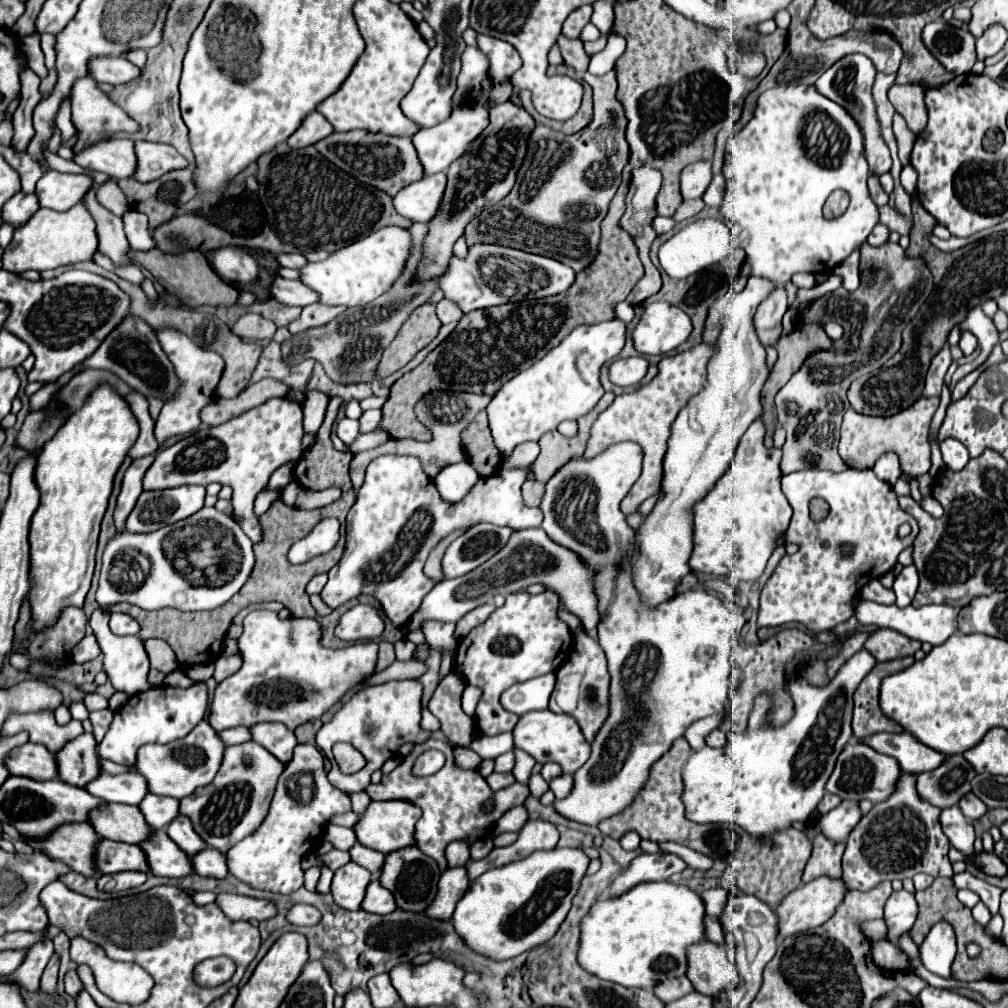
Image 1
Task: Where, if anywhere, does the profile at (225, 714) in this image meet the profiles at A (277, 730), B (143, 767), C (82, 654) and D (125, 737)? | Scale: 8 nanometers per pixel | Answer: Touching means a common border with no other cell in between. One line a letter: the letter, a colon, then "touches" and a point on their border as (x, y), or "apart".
A: touches (272, 721)
B: touches (210, 725)
C: apart
D: touches (208, 709)

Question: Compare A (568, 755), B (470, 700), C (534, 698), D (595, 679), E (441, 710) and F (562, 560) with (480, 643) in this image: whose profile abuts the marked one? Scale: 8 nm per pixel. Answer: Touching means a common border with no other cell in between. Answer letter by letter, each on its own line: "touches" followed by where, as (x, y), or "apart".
A: touches (515, 723)
B: touches (479, 697)
C: touches (514, 684)
D: touches (568, 654)
E: touches (460, 677)
F: touches (554, 592)

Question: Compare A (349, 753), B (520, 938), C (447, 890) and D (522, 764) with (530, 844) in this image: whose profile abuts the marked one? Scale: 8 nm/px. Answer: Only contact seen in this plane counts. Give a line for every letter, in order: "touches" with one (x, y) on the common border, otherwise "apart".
A: apart
B: touches (512, 862)
C: touches (466, 873)
D: apart

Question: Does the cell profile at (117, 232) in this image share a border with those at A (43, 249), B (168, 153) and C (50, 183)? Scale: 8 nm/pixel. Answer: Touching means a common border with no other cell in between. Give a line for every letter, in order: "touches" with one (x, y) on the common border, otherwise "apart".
A: touches (94, 221)
B: apart
C: touches (86, 192)

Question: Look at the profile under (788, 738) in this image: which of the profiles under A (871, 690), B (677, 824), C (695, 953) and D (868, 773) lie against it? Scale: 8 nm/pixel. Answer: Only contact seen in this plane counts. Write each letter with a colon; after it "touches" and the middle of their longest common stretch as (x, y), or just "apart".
A: touches (853, 695)
B: touches (719, 822)
C: apart
D: touches (833, 768)

